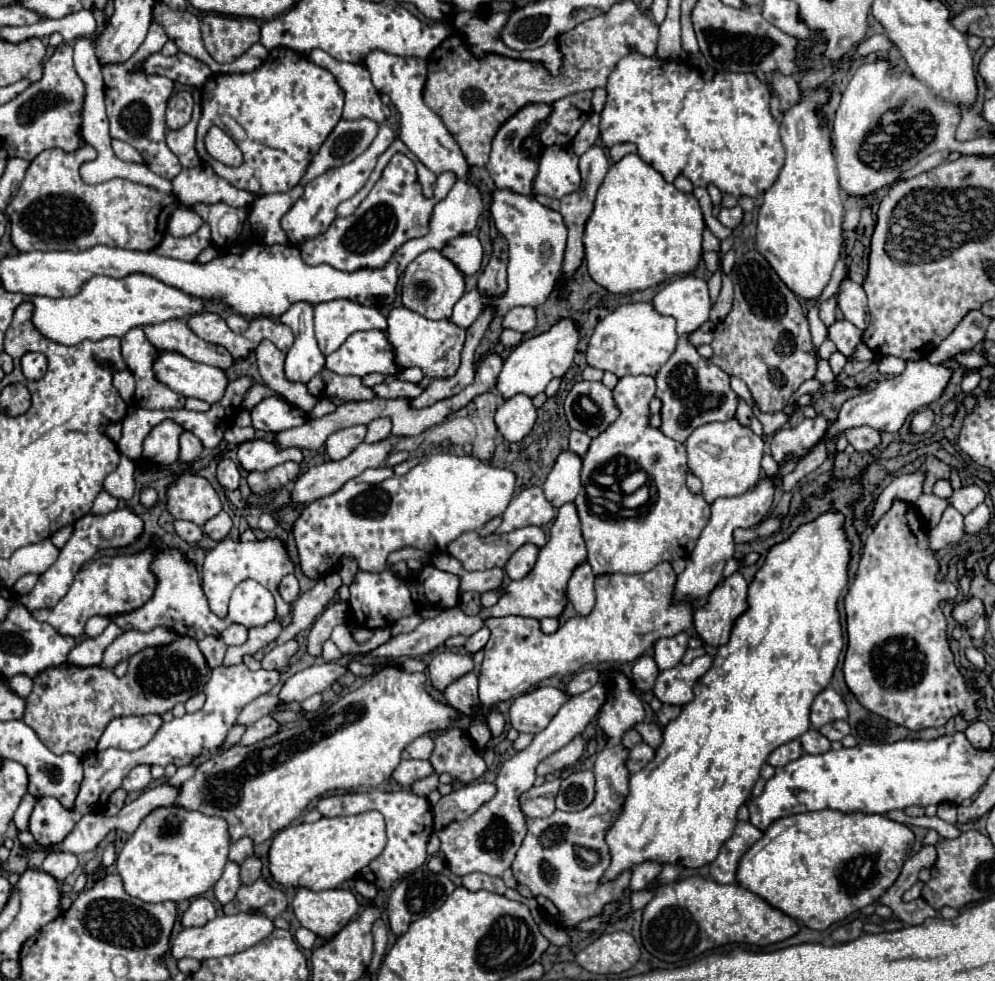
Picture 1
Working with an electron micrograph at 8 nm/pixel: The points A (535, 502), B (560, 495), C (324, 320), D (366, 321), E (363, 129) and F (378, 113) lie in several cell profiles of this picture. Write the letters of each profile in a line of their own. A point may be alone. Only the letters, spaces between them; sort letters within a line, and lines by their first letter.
A
B
C D
E
F

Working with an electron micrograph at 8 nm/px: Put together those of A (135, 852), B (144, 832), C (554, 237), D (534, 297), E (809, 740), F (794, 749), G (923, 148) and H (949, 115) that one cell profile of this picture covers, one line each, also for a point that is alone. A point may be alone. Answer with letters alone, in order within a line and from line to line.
A B
C D
E
F
G H

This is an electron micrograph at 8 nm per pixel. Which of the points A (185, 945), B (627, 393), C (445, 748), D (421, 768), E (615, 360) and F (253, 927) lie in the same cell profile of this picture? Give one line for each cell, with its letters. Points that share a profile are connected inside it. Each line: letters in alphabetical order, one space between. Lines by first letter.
A F
B
C
D
E

